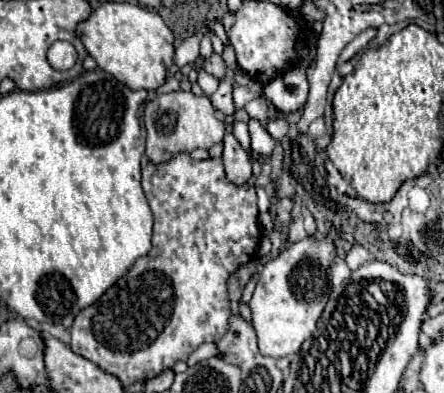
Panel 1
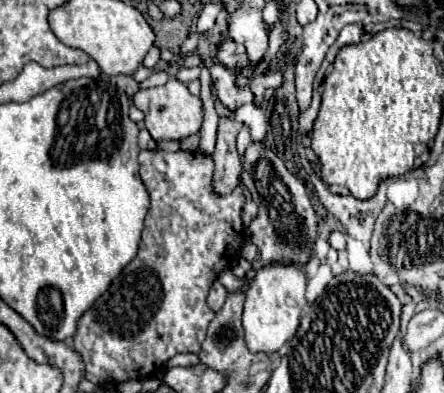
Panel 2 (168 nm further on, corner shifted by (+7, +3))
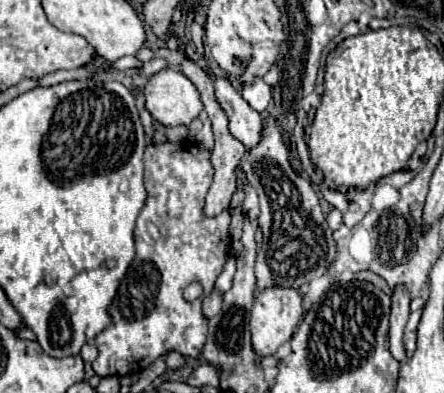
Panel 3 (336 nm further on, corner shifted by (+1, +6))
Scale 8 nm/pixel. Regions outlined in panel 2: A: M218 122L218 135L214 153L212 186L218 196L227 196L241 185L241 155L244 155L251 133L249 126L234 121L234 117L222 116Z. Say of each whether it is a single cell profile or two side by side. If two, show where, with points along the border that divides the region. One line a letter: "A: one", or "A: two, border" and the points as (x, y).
A: two, border (240, 124), (236, 137), (236, 148), (241, 154)

